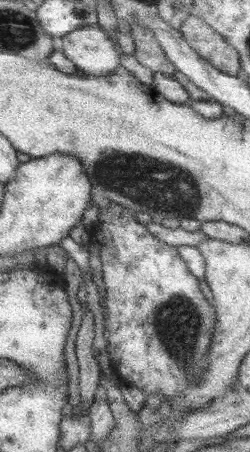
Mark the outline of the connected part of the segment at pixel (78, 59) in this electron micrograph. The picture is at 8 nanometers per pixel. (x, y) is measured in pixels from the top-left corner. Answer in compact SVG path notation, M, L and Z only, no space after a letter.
M99 24L85 25L63 35L58 47L83 75L110 75L120 66L122 54Z

